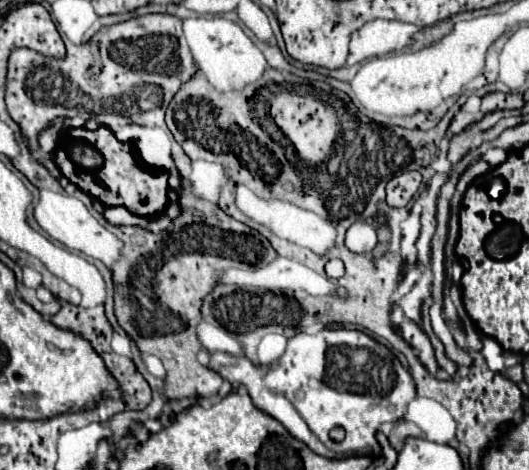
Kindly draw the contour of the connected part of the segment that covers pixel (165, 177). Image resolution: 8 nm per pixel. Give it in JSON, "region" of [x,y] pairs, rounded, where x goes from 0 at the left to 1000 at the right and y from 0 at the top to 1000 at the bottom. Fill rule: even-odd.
{"region":[[[187,270],[183,279],[149,279],[149,296],[164,300],[168,309],[176,309],[191,330],[195,330],[195,355],[187,364],[161,364],[153,355],[146,355],[130,330],[119,317],[108,317],[108,351],[115,360],[115,368],[138,385],[146,398],[153,398],[161,411],[176,415],[180,423],[187,423],[198,440],[217,440],[217,436],[233,436],[240,440],[251,457],[267,457],[267,462],[289,462],[304,449],[312,449],[319,419],[319,368],[304,360],[304,368],[297,368],[289,355],[274,351],[255,313],[248,304],[229,304],[221,300],[221,291],[214,287],[210,274],[202,270]]]}

